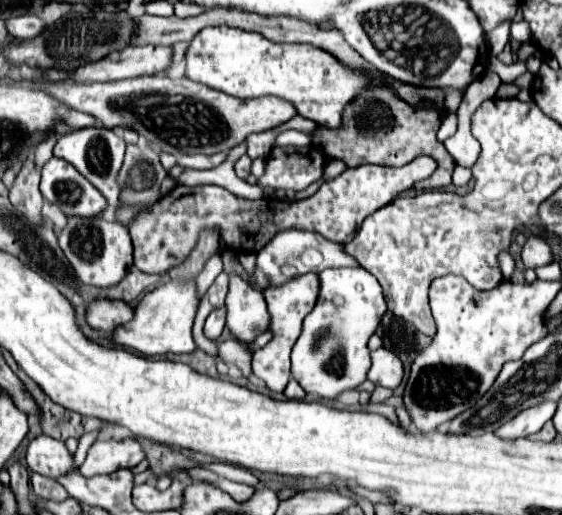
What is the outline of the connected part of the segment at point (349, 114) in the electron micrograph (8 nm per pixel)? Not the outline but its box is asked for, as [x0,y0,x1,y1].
[313,87,455,192]

